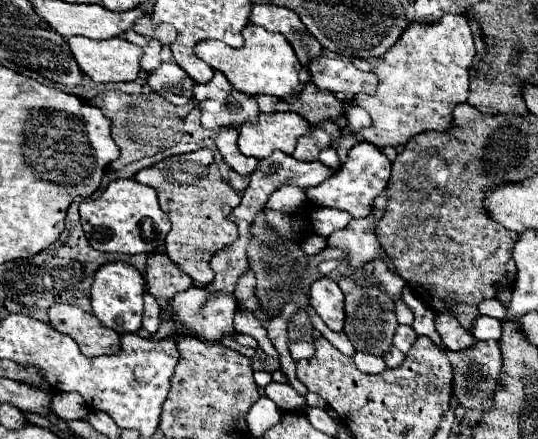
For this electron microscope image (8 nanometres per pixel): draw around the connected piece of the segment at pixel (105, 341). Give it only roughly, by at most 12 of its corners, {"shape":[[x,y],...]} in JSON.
{"shape":[[74,305],[50,307],[50,325],[84,355],[120,351],[120,335]]}

